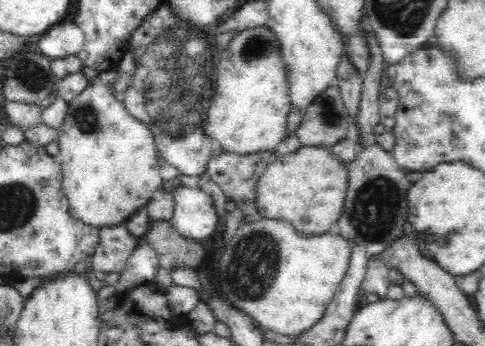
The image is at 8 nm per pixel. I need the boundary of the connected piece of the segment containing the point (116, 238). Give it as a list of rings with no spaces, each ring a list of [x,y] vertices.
[[[124,223],[101,227],[98,233],[99,241],[88,258],[88,267],[99,275],[121,272],[137,247],[137,236],[131,235]]]

